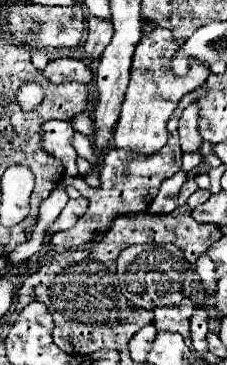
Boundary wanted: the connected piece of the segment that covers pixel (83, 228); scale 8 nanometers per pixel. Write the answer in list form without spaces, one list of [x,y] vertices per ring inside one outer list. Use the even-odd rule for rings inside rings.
[[[203,88],[199,90],[193,90],[189,92],[187,96],[183,96],[183,100],[179,102],[177,110],[173,112],[169,124],[167,124],[167,130],[169,130],[169,142],[161,148],[161,152],[156,153],[151,156],[141,156],[136,153],[131,154],[131,152],[125,152],[125,150],[115,150],[111,148],[107,152],[107,156],[103,156],[103,168],[99,170],[99,180],[101,184],[97,188],[92,188],[86,184],[81,176],[75,176],[71,178],[71,186],[75,187],[81,196],[89,198],[89,208],[87,212],[77,220],[77,224],[69,230],[61,230],[53,236],[53,244],[59,246],[59,248],[77,248],[85,242],[91,242],[93,240],[93,234],[95,232],[105,232],[109,230],[111,226],[111,220],[119,214],[125,214],[125,212],[143,212],[147,210],[147,206],[153,202],[153,198],[157,196],[159,192],[159,186],[165,178],[173,176],[175,172],[179,172],[179,162],[181,162],[181,148],[179,148],[179,134],[177,134],[177,124],[179,124],[179,118],[181,118],[181,112],[197,102],[199,98],[203,96]],[[161,158],[162,160],[158,159]],[[131,162],[131,166],[129,166]]]

